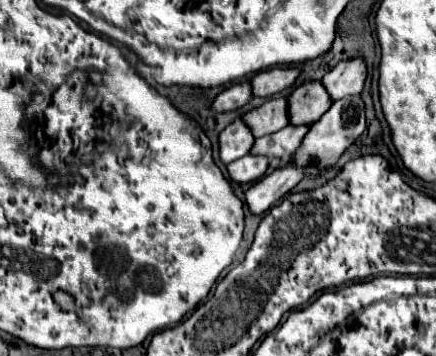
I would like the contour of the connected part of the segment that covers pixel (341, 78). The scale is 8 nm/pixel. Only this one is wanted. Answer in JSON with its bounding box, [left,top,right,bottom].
[322,59,366,101]

